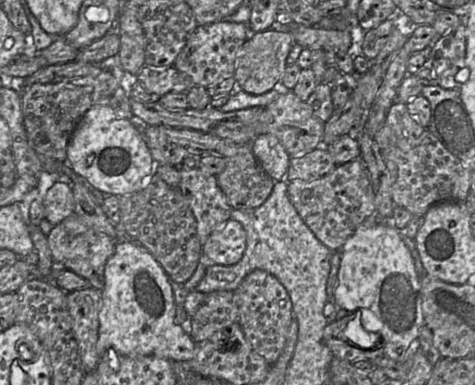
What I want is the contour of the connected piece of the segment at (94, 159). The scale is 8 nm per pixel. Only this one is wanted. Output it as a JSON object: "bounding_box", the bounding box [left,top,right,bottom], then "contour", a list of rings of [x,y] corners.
{"bounding_box":[67,105,156,196],"contour":[[[107,105],[89,108],[76,125],[67,147],[68,163],[94,188],[107,194],[124,196],[142,190],[155,175],[156,161],[136,125],[119,117]]]}

